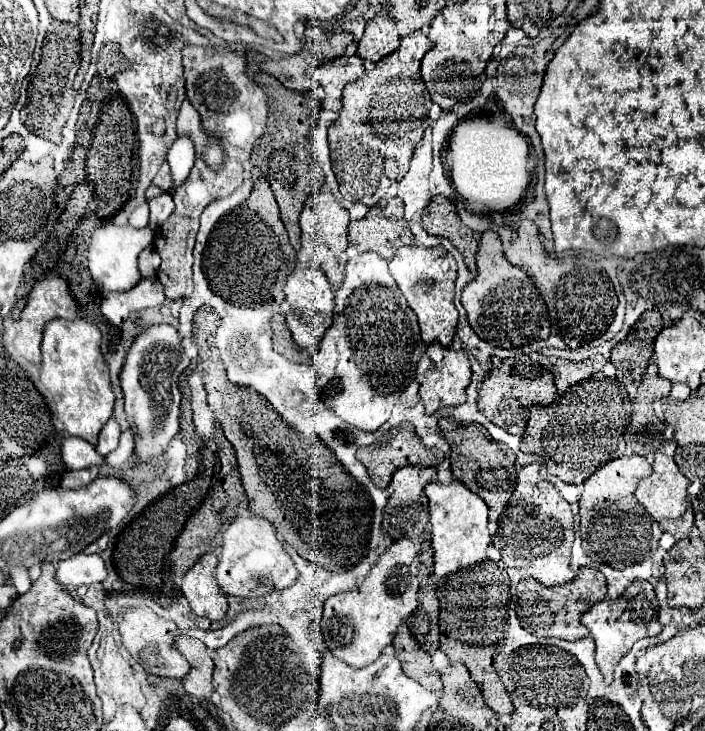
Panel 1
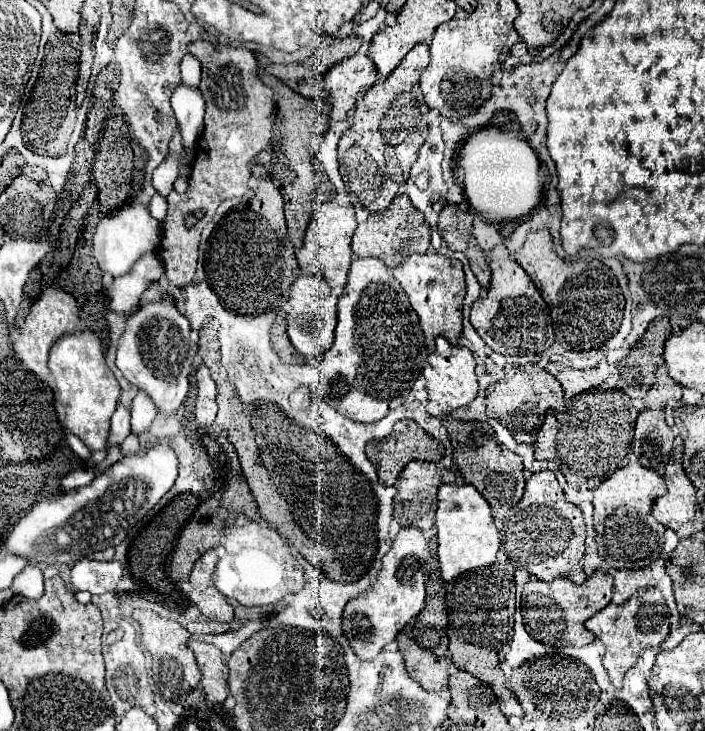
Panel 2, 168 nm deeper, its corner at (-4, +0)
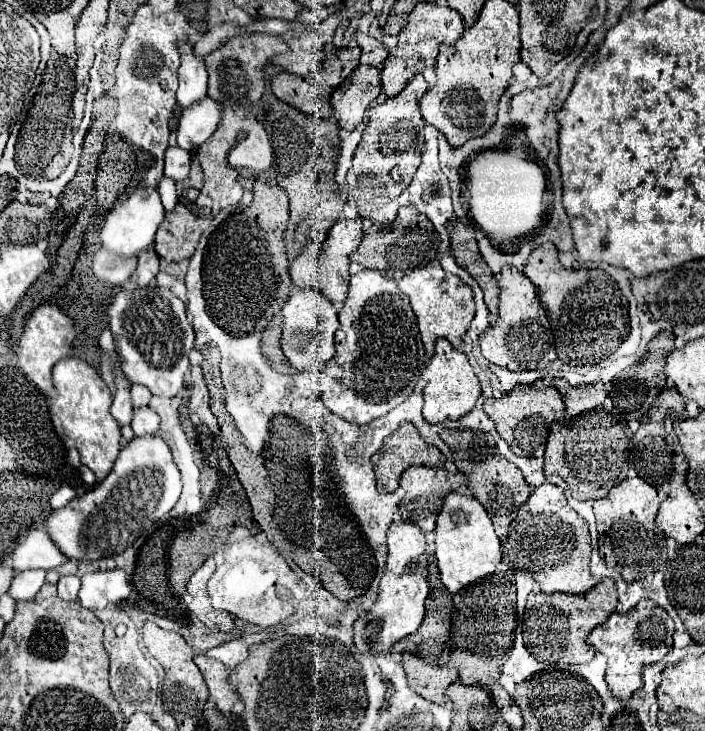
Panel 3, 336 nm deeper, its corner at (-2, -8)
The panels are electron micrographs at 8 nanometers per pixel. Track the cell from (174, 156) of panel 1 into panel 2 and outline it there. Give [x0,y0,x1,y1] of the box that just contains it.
[172,84,204,152]

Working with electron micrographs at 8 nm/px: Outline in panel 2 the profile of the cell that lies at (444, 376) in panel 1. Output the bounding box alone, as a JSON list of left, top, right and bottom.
[422,338,478,416]

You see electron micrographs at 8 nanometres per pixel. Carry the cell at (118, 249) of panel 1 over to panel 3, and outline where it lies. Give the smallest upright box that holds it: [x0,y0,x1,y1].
[100,188,164,258]

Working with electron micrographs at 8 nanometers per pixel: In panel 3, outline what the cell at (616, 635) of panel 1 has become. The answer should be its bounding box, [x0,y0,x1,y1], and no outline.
[588,602,674,698]

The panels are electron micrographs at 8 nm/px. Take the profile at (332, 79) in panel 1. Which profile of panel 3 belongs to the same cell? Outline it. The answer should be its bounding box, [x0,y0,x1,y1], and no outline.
[330,66,380,130]

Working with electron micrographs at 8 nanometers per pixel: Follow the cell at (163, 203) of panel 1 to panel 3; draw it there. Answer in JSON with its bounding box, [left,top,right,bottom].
[164,146,190,182]

